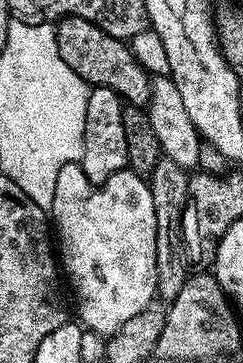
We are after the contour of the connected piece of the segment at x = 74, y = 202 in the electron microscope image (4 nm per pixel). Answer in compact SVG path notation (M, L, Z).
M80 163L68 164L63 166L63 170L59 170L59 178L55 178L55 198L51 209L51 224L55 229L55 244L59 249L59 264L69 275L69 284L73 287L73 292L77 295L77 312L80 323L84 325L88 331L96 332L102 338L108 338L114 332L124 326L127 322L131 322L131 318L135 318L135 314L139 314L148 306L154 303L157 296L157 275L155 274L155 234L157 227L155 226L155 202L151 198L151 190L148 183L142 177L138 176L132 170L116 172L111 174L111 178L107 178L107 182L99 185L93 185L87 178L87 174L83 174Z

